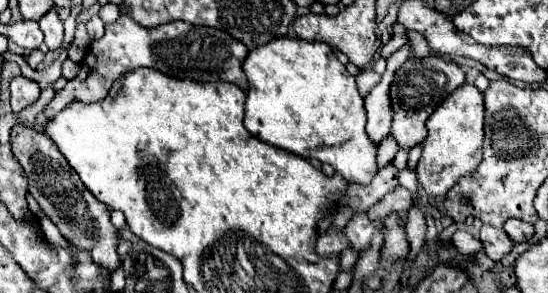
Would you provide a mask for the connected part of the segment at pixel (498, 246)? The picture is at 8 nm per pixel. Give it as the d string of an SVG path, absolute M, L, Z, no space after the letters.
M488 225L482 227L480 241L482 241L484 251L488 253L488 257L496 259L496 261L506 257L512 251L512 247L514 247L514 241L508 237L508 233L504 229L488 227Z

